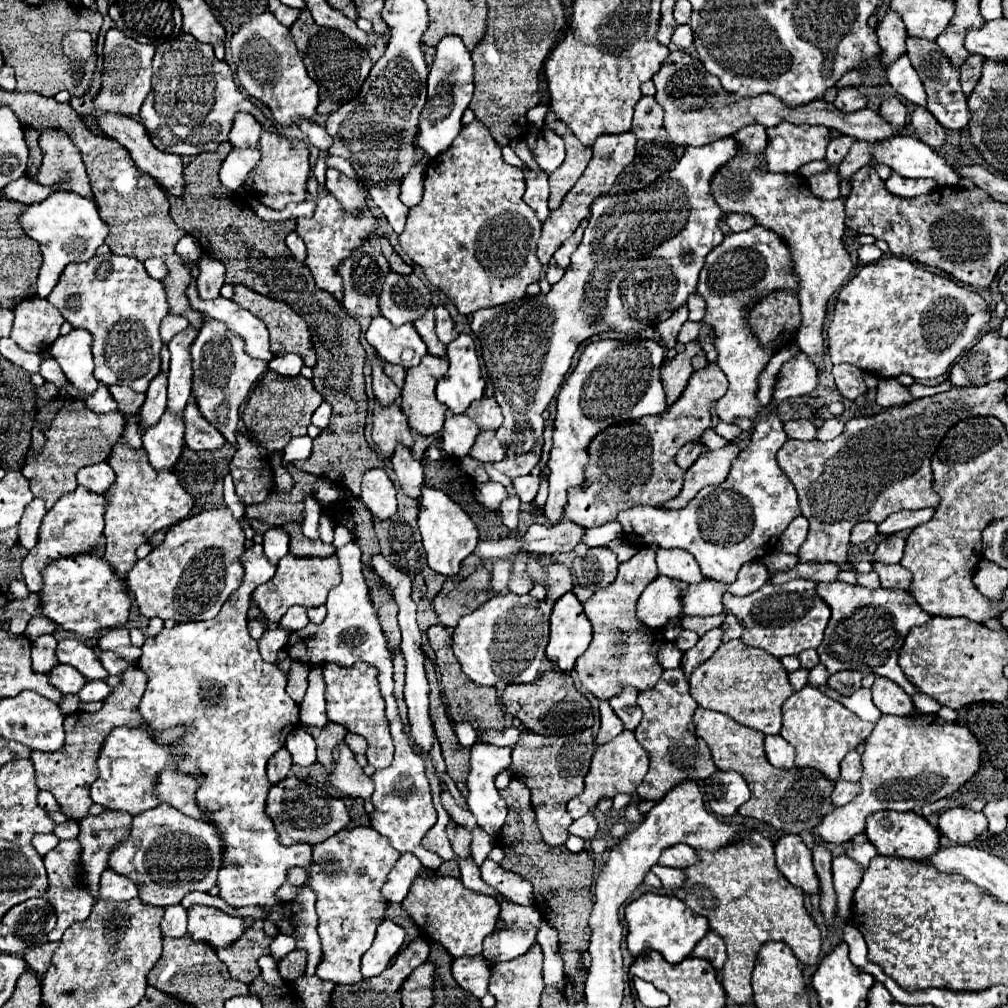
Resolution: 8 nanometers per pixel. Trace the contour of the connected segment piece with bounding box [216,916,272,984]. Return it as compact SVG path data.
M244 918L244 932L242 936L230 944L228 948L218 948L216 956L228 966L228 972L234 980L240 980L244 984L250 984L258 974L258 958L262 954L268 954L272 938L264 934L262 920Z

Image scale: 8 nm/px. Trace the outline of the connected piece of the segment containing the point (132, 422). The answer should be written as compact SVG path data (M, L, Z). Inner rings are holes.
M126 416L126 430L122 434L122 442L132 446L134 450L142 448L142 432L136 428L136 416Z

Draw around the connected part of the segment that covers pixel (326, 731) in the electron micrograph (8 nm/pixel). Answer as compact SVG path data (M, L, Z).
M328 722L328 726L322 730L318 730L318 728L306 728L306 730L312 734L312 738L318 744L318 762L324 764L325 769L330 771L332 768L332 751L344 740L346 728L340 724Z

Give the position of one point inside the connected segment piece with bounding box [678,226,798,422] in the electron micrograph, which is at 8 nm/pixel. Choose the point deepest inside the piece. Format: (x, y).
(748, 265)

